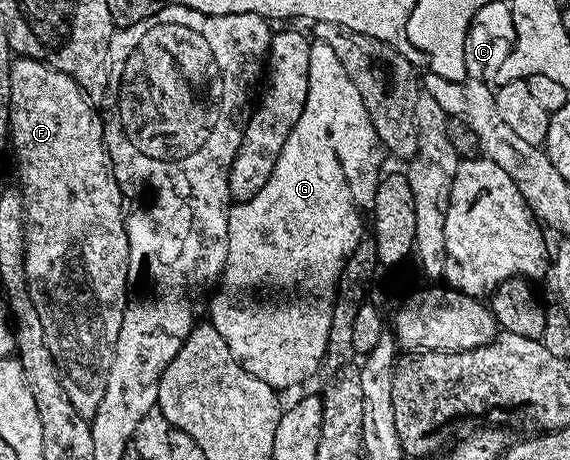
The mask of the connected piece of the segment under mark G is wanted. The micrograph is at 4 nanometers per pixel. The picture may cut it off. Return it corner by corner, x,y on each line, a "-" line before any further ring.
311,41
308,52
308,100
304,104
304,112
300,120
296,120
296,128
292,128
276,160
276,168
272,168
272,176
268,176
268,184
264,184
264,188
260,188
260,192
256,192
256,196
252,196
247,202
234,202
230,207
226,266
222,269
220,285
213,291
215,294
210,302
208,318
209,325
214,326
220,336
224,336
224,344
228,344
234,361
279,392
285,392
289,386
298,386
301,382
308,381
313,374
315,377
319,373
322,357
328,348
328,328
332,328
332,308
338,277
348,255
363,241
362,210
369,211
374,205
376,188
383,173
382,158
384,159
384,147
376,136
376,128
372,128
370,117
364,108
364,100
360,100
360,92
356,92
356,84
352,84
348,72
344,72
344,64
336,60
336,52
332,52
326,42

